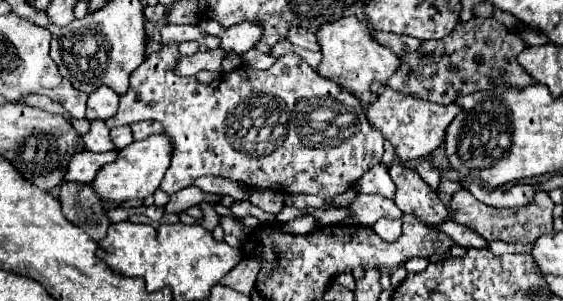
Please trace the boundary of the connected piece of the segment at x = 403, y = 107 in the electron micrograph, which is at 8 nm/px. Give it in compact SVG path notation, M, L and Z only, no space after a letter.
M373 84L371 90L377 94L377 100L371 102L365 110L365 116L373 128L377 128L385 140L389 140L395 148L395 154L407 162L407 160L417 160L427 154L431 154L445 138L445 128L449 122L461 112L457 104L449 106L439 106L439 104L429 104L425 100L417 100L413 96L405 96L401 92L393 92L389 86L383 84Z

